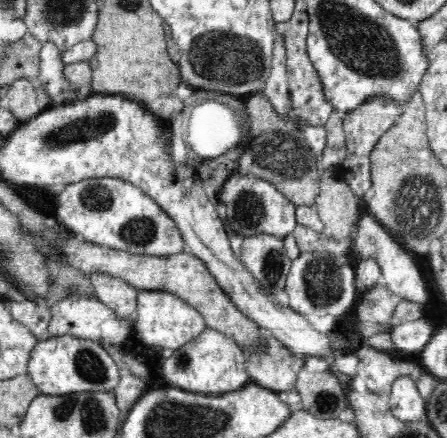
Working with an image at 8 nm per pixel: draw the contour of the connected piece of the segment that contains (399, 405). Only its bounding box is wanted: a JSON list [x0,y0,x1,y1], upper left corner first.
[388,374,426,422]

